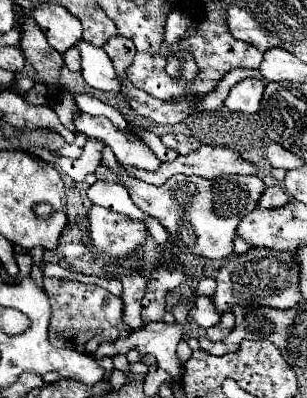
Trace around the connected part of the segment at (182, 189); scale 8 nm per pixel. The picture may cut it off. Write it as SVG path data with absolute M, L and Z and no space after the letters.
M104 146L102 150L102 164L118 176L134 204L168 230L172 244L176 244L182 252L204 258L226 258L232 254L236 226L242 216L256 208L264 190L264 182L258 176L222 176L206 180L200 176L174 174L162 186L146 184L122 168L110 146Z

